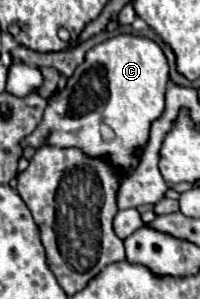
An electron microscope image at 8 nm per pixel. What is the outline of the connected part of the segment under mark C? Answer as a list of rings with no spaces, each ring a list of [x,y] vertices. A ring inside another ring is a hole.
[[[119,33],[105,43],[87,51],[83,65],[75,69],[63,91],[49,99],[43,121],[23,139],[21,146],[41,147],[43,143],[59,147],[81,147],[87,155],[109,155],[111,163],[125,167],[131,175],[139,163],[133,157],[137,147],[145,147],[151,121],[159,119],[165,109],[165,87],[169,81],[169,63],[161,47],[129,33]],[[101,125],[109,125],[115,133],[111,141],[101,137]]]

